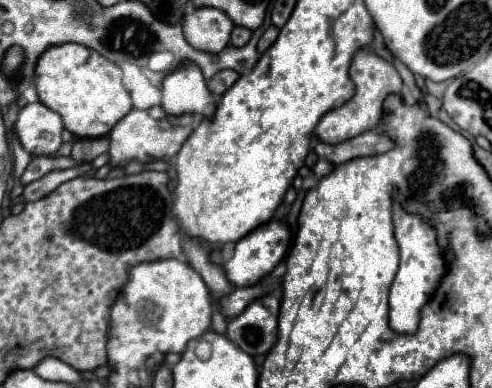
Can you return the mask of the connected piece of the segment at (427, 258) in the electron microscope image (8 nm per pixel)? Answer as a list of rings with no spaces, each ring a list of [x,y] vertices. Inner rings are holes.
[[[394,205],[394,237],[400,245],[400,267],[390,287],[390,327],[396,333],[414,333],[420,321],[420,307],[432,297],[444,275],[444,259],[434,239],[434,231],[418,217]]]

